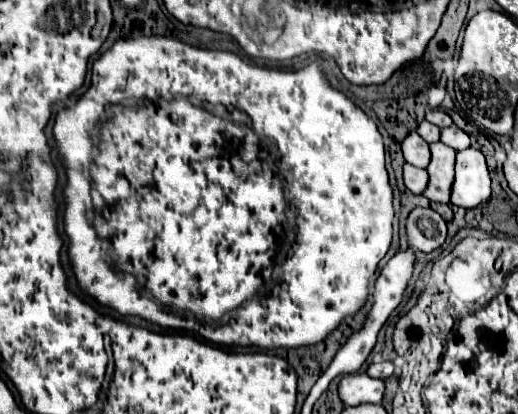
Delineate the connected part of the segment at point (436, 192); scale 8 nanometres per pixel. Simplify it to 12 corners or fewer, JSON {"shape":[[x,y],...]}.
{"shape":[[443,142],[429,144],[431,202],[449,202],[455,150]]}

